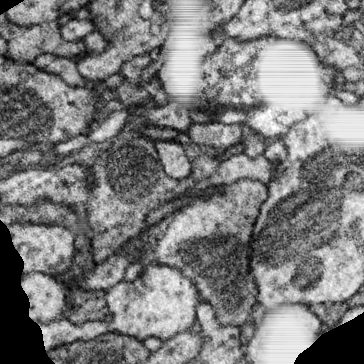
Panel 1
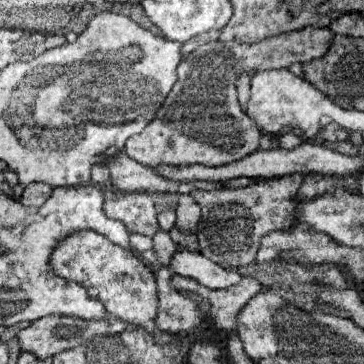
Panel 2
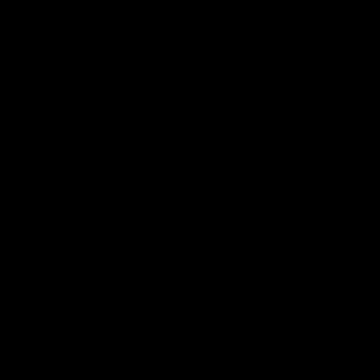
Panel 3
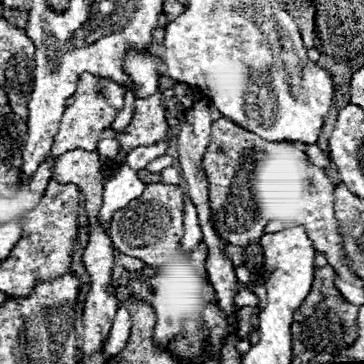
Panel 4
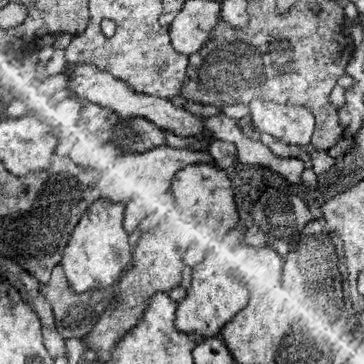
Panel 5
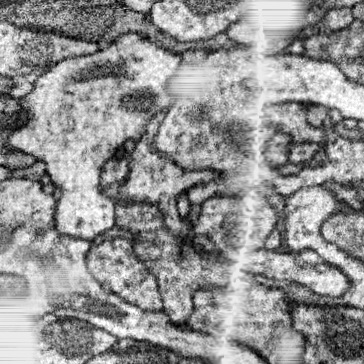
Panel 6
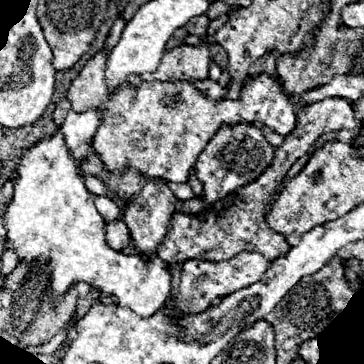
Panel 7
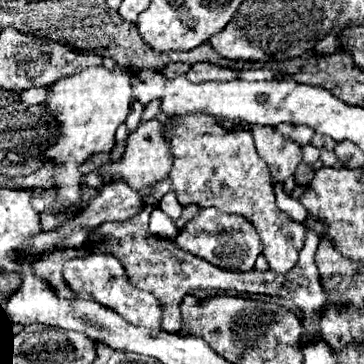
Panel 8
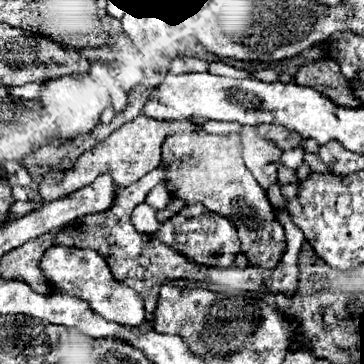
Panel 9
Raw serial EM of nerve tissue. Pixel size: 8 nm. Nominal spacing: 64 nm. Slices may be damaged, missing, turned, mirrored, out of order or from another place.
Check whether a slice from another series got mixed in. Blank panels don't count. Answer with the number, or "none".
5

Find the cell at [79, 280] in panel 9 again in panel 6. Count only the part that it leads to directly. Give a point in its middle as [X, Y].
[114, 262]

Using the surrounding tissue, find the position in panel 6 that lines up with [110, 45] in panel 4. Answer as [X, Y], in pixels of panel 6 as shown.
[60, 242]

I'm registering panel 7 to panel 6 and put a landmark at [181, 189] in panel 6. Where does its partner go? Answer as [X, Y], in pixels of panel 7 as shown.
[171, 184]

